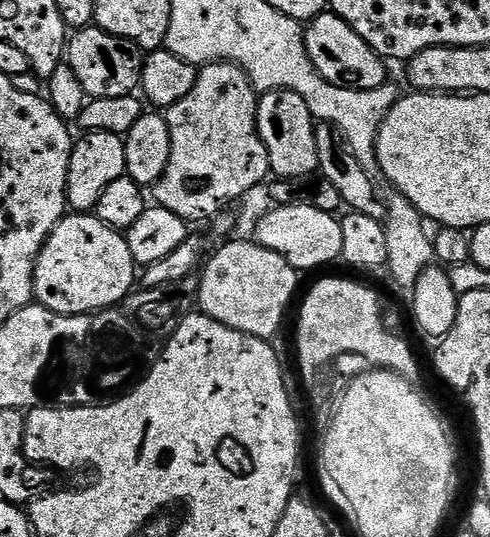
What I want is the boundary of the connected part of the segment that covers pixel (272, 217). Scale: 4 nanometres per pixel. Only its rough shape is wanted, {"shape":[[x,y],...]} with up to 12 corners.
{"shape":[[274,205],[256,241],[299,273],[342,253],[341,222],[312,205]]}

